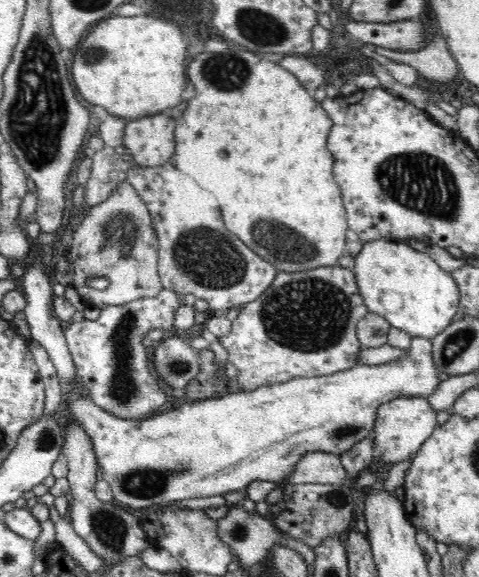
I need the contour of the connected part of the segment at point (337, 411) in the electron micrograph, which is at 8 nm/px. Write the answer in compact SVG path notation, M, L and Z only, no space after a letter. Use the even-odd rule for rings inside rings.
M34 241L30 263L25 266L24 312L31 335L47 351L61 385L61 403L67 407L74 421L89 435L100 467L102 480L110 484L114 498L124 506L138 509L164 507L171 502L224 496L234 491L246 491L254 481L270 481L279 485L294 471L295 465L306 452L344 453L358 441L366 439L374 429L377 409L382 403L396 399L420 396L428 398L440 385L440 370L434 364L432 342L421 337L411 337L408 353L392 362L379 366L358 363L346 371L320 377L294 377L286 383L260 385L252 391L233 388L224 395L197 402L190 401L181 406L168 407L150 415L148 419L120 419L98 407L82 390L81 377L74 366L74 358L64 337L62 321L54 314L52 304L52 281L44 272L40 260L42 246Z

